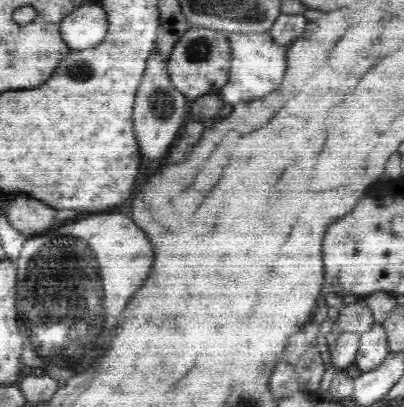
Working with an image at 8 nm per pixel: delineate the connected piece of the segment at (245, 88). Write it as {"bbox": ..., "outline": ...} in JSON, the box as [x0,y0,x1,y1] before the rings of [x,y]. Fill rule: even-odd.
{"bbox":[218,32,286,104],"outline":[[[271,32],[262,34],[227,34],[232,53],[230,76],[226,88],[219,90],[218,95],[226,104],[248,102],[254,98],[262,98],[274,92],[286,70],[286,48],[276,44],[271,37]]]}

